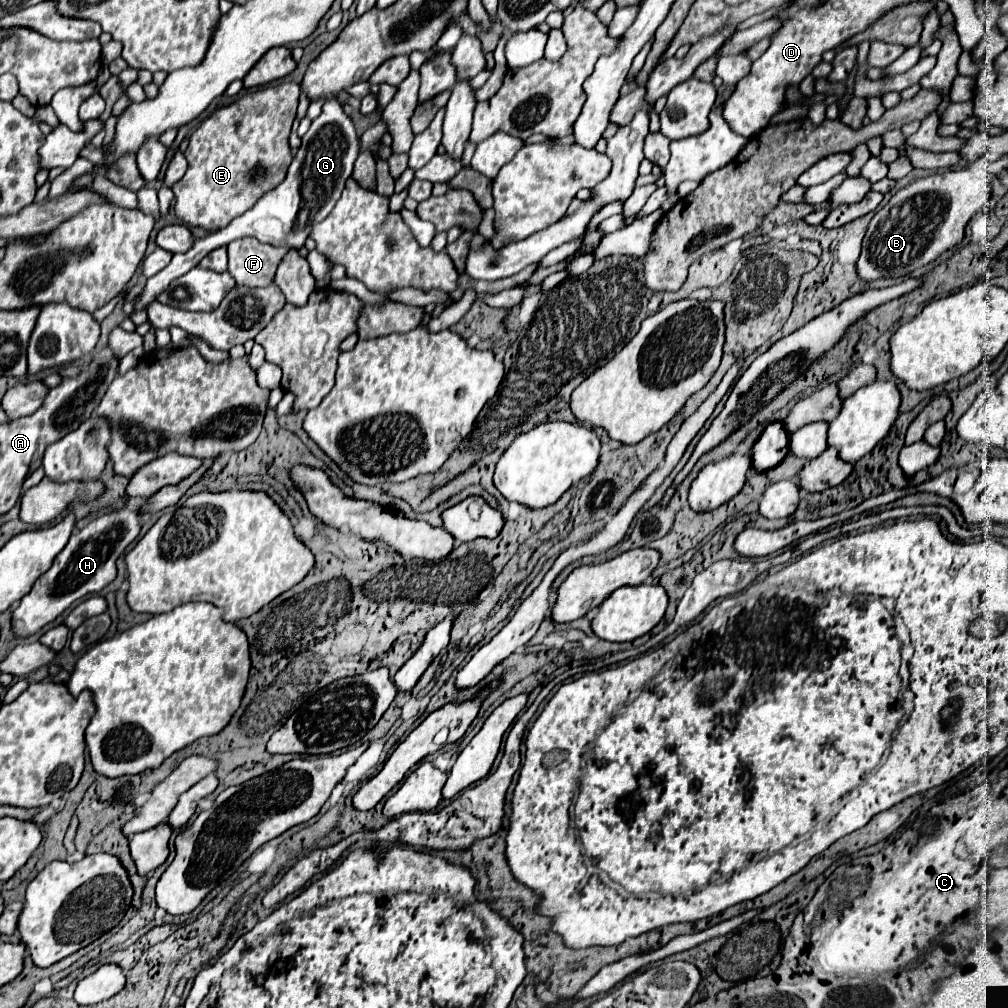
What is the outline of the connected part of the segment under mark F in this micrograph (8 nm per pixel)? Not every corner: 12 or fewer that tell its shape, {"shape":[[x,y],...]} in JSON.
{"shape":[[258,240],[228,244],[240,286],[267,286],[288,248]]}

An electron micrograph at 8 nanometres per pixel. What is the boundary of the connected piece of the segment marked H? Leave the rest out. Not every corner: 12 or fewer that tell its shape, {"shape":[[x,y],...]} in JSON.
{"shape":[[138,510],[74,532],[12,610],[28,638],[100,592],[140,532]]}

